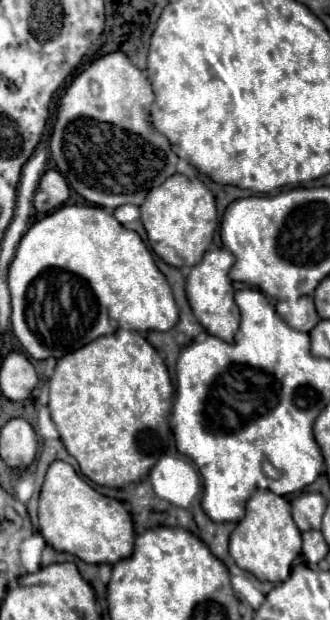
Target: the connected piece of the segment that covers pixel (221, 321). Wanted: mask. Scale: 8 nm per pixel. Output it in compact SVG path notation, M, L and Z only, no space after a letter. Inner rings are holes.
M214 249L204 255L204 259L190 269L190 275L186 277L186 295L192 305L192 311L196 319L202 323L202 327L224 341L232 341L232 335L236 333L236 327L240 323L240 313L234 303L234 289L232 281L228 277L228 271L234 263L234 255L228 249Z

